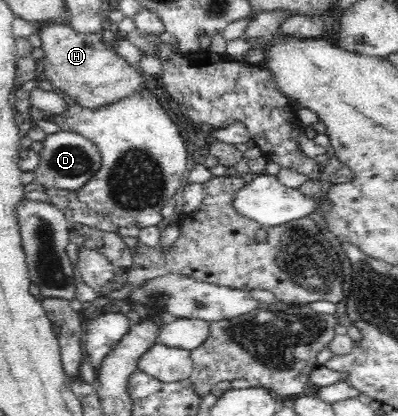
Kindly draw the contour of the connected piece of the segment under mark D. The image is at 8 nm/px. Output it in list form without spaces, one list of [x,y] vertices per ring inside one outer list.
[[[54,129],[47,131],[40,151],[40,164],[34,170],[36,181],[46,189],[57,188],[76,192],[92,180],[101,168],[102,158],[96,144],[76,132]]]

